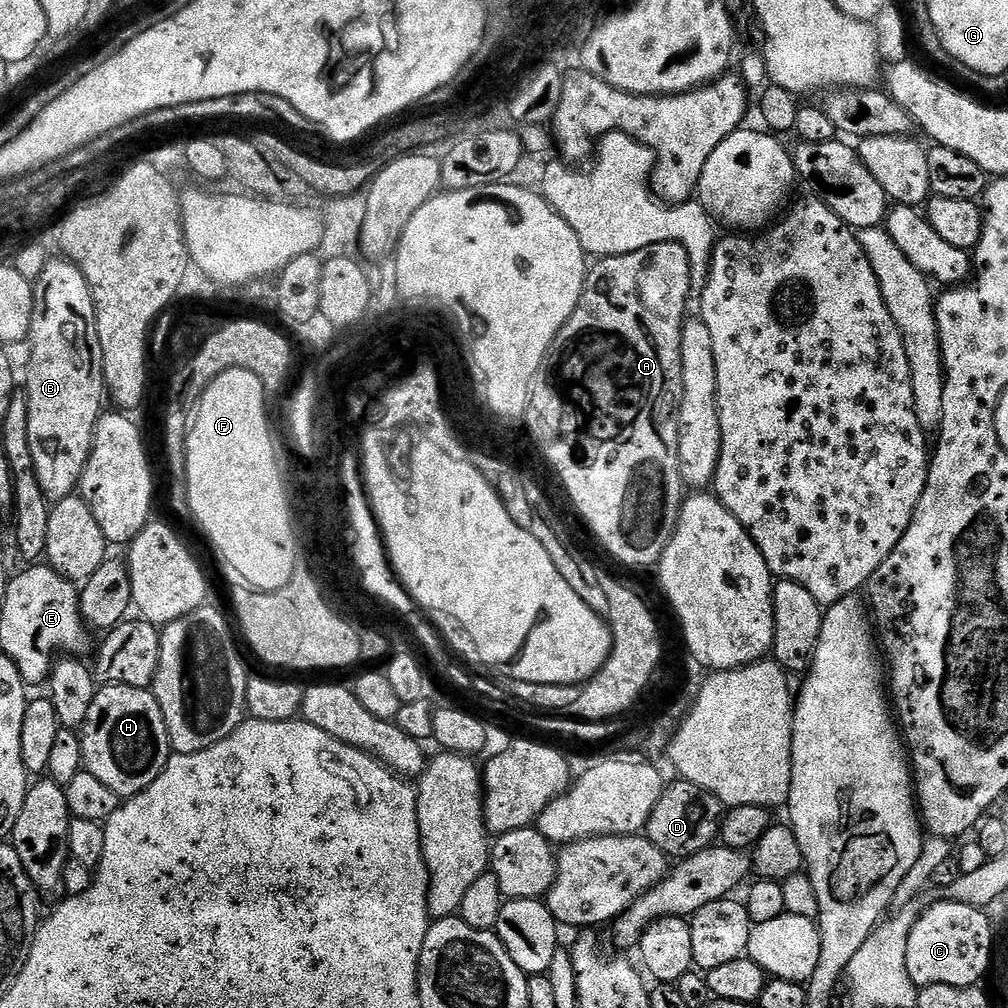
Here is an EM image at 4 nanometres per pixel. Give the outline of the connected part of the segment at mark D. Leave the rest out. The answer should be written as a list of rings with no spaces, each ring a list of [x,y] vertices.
[[[676,778],[673,781],[673,784],[671,781],[665,787],[664,793],[658,798],[658,804],[654,806],[648,818],[646,839],[669,857],[683,858],[713,847],[717,843],[722,805],[716,796],[708,796],[706,799],[705,793],[688,780]]]

